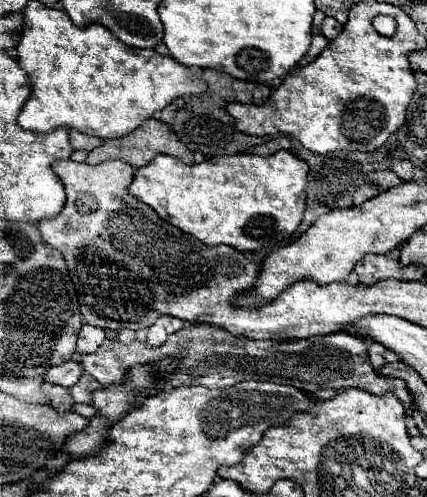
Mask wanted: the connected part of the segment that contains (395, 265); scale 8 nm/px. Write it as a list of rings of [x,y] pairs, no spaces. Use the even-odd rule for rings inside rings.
[[[366,255],[362,263],[354,269],[360,277],[360,283],[372,285],[376,281],[396,277],[396,279],[408,279],[408,269],[404,269],[398,261],[390,259],[388,255]]]

